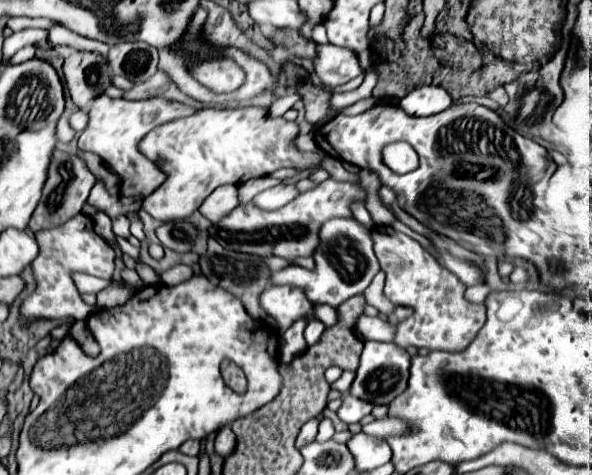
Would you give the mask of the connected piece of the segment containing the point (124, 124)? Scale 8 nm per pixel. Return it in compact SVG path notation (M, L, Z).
M107 94L95 98L89 110L89 126L79 136L79 148L85 152L97 154L111 170L121 176L121 196L137 196L151 194L165 180L165 172L139 150L139 142L157 126L167 124L177 118L187 118L195 112L195 108L165 100L165 98L147 98L147 100L115 100Z

